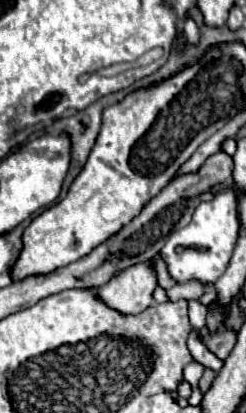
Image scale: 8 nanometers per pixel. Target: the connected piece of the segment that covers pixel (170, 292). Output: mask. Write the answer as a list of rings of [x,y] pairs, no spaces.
[[[175,284],[171,288],[167,288],[167,298],[169,302],[177,302],[177,300],[199,300],[205,294],[201,284]]]

